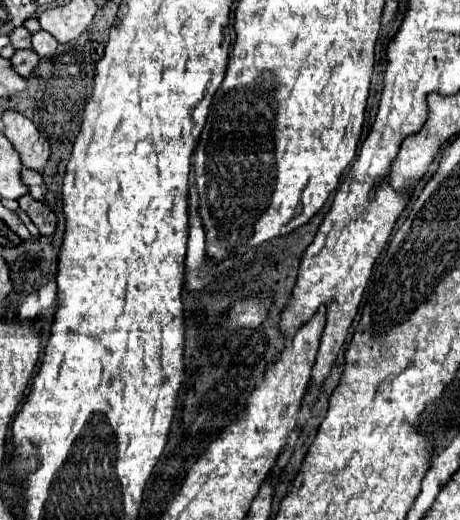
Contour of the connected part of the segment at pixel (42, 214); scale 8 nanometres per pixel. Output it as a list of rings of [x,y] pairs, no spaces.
[[[24,194],[20,200],[18,200],[20,208],[30,216],[30,220],[36,224],[36,228],[40,230],[40,234],[52,234],[54,228],[56,228],[56,216],[54,212],[44,206],[42,202],[30,198],[30,194]]]

